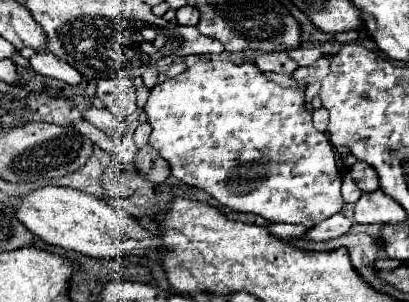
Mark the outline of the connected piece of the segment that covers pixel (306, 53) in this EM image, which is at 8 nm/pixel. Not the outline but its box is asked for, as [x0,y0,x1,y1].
[288,47,322,65]

